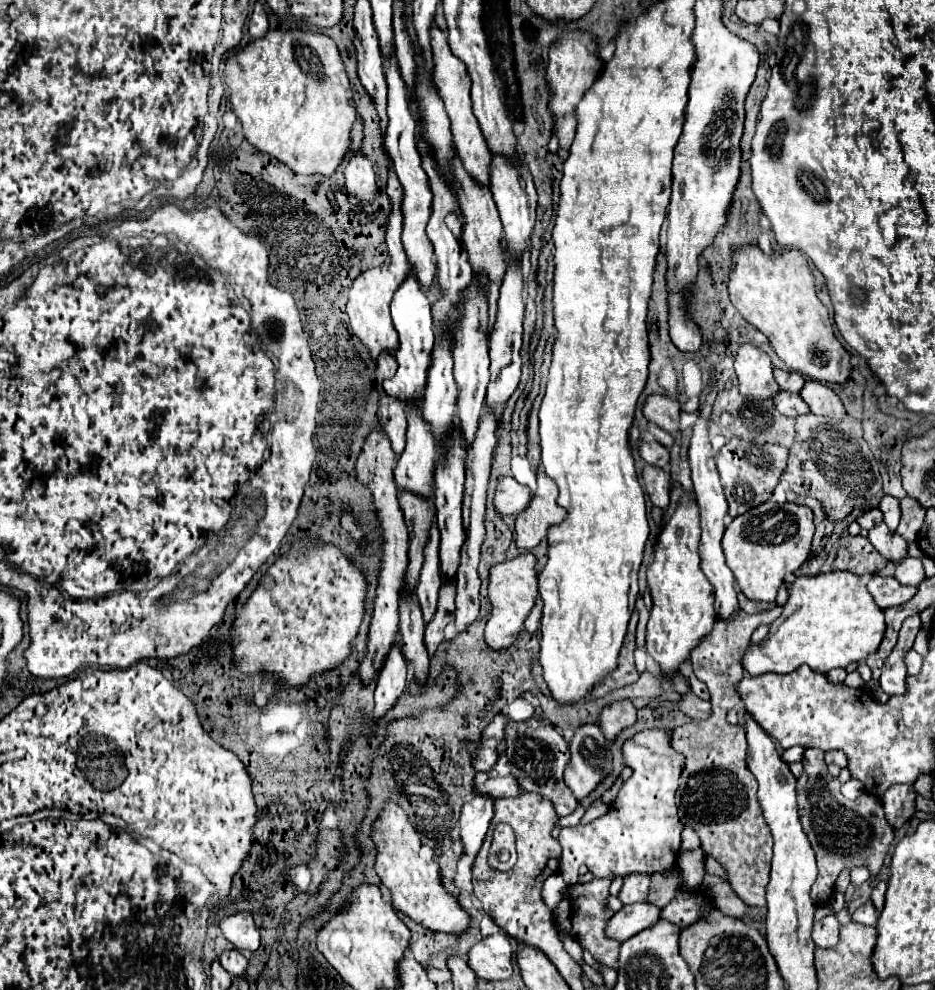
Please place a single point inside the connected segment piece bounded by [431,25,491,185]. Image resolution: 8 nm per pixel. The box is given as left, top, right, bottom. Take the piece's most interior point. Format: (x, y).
(450, 76)

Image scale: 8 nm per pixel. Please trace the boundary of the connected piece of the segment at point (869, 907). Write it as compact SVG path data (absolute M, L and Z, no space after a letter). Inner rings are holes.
M867 901L865 905L857 907L855 913L853 913L853 921L855 921L855 923L863 923L863 925L875 927L875 923L877 923L877 911L875 911L873 903Z

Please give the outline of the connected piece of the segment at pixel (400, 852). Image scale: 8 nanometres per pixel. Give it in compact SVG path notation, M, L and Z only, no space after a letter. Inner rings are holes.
M385 803L383 811L371 825L371 839L377 851L375 873L379 875L381 885L389 889L393 907L397 911L431 931L461 935L469 929L469 915L461 909L457 899L445 891L445 887L439 881L439 865L433 859L425 861L419 855L421 833L409 821L409 815L401 809L399 803Z

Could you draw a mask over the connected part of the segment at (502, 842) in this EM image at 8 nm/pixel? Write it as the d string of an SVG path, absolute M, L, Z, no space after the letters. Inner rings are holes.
M499 823L493 831L493 845L491 845L491 851L489 851L489 863L495 867L495 869L505 869L508 871L515 865L517 861L517 852L515 846L515 833L511 829L511 825L507 823ZM507 849L510 853L510 859L508 861L499 861L499 853Z

